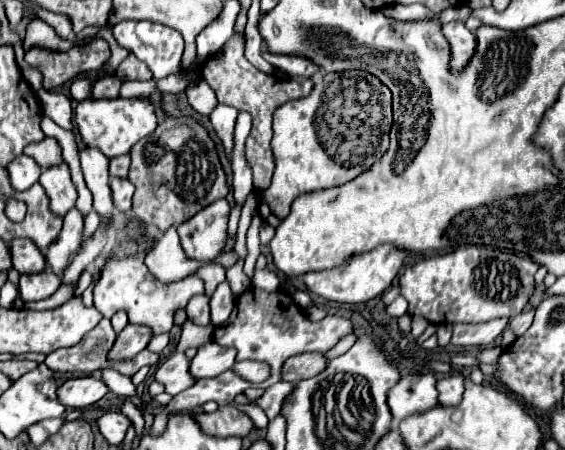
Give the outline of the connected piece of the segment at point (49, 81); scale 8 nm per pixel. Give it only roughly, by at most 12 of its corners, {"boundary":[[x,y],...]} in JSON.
{"boundary":[[27,50],[25,60],[41,70],[43,88],[53,90],[109,60],[97,52]]}

